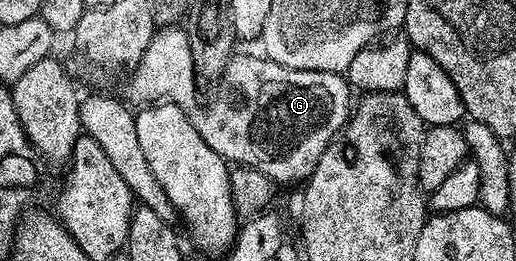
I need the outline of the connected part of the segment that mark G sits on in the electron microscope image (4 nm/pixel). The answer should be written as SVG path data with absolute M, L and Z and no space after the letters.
M166 24L155 33L154 39L148 44L148 48L144 52L144 56L138 62L137 66L133 67L130 78L130 98L137 104L157 104L160 102L170 102L174 106L178 106L184 113L190 117L190 123L196 128L196 132L200 132L200 136L207 144L220 155L225 158L227 163L237 164L239 166L249 166L251 170L259 170L268 175L275 183L281 182L299 182L305 183L310 177L310 173L316 168L316 164L320 160L320 156L324 156L324 152L329 148L331 142L335 141L336 136L341 135L351 113L352 113L352 98L350 102L350 93L352 87L341 73L333 74L327 70L288 70L285 66L276 64L271 58L254 54L246 54L243 58L238 56L231 57L225 70L220 74L222 79L222 95L219 98L214 98L210 102L210 106L202 106L202 102L198 99L198 79L193 62L193 52L191 50L191 35L185 34L182 30L177 30L179 27L174 24Z

